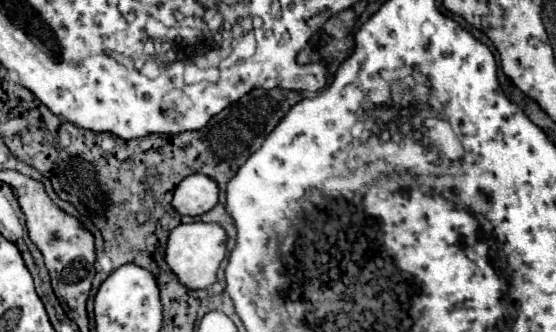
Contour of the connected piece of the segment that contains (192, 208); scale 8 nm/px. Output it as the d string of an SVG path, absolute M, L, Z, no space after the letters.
M192 174L184 178L176 192L172 206L186 216L200 216L218 204L218 184L206 174Z

